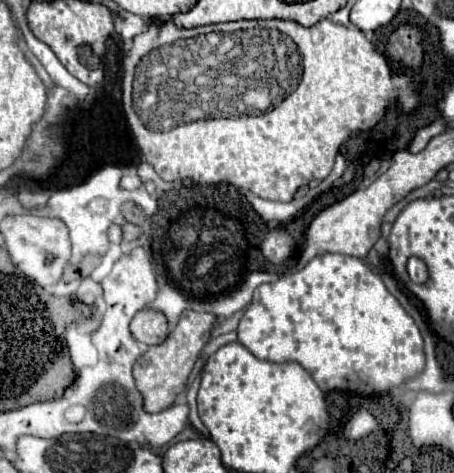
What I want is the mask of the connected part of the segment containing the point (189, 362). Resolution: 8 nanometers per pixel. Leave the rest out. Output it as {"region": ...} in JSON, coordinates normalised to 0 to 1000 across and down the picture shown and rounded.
{"region":[[[412,655],[399,664],[399,677],[390,681],[390,689],[372,698],[372,710],[363,715],[363,723],[333,732],[319,748],[311,748],[302,757],[302,765],[293,774],[293,799],[297,799],[302,825],[315,837],[319,871],[355,871],[355,867],[372,863],[390,846],[390,837],[407,825],[425,770],[469,693],[469,677],[474,672],[465,664]]]}

